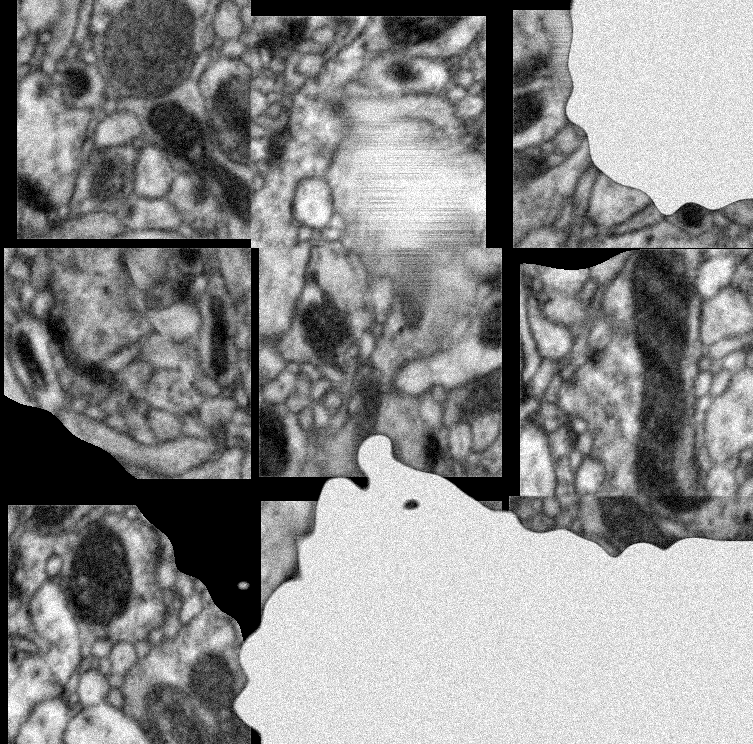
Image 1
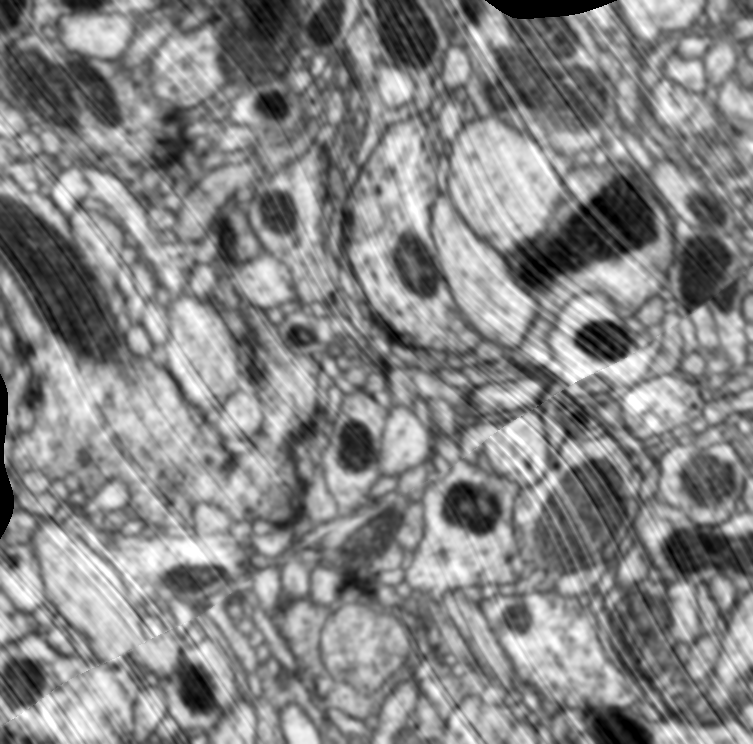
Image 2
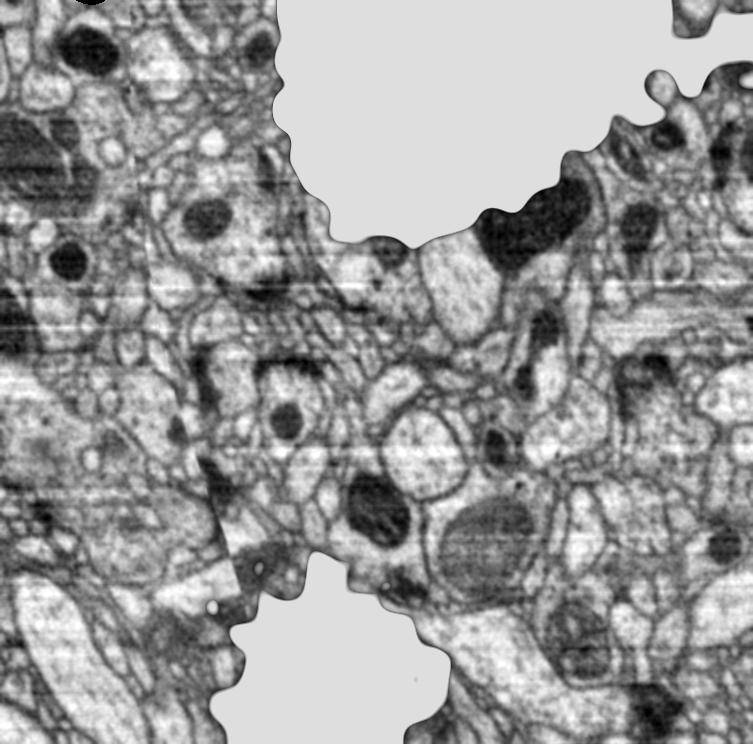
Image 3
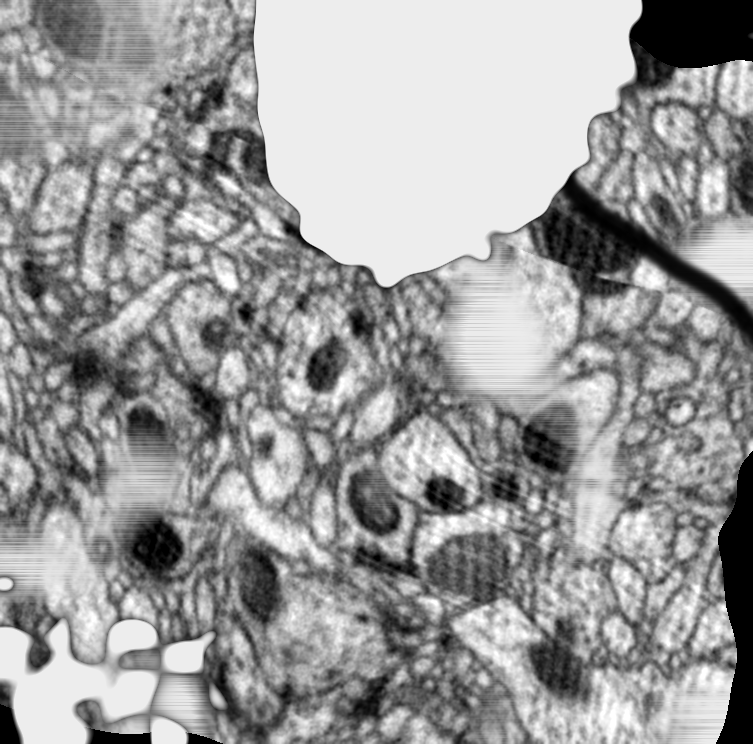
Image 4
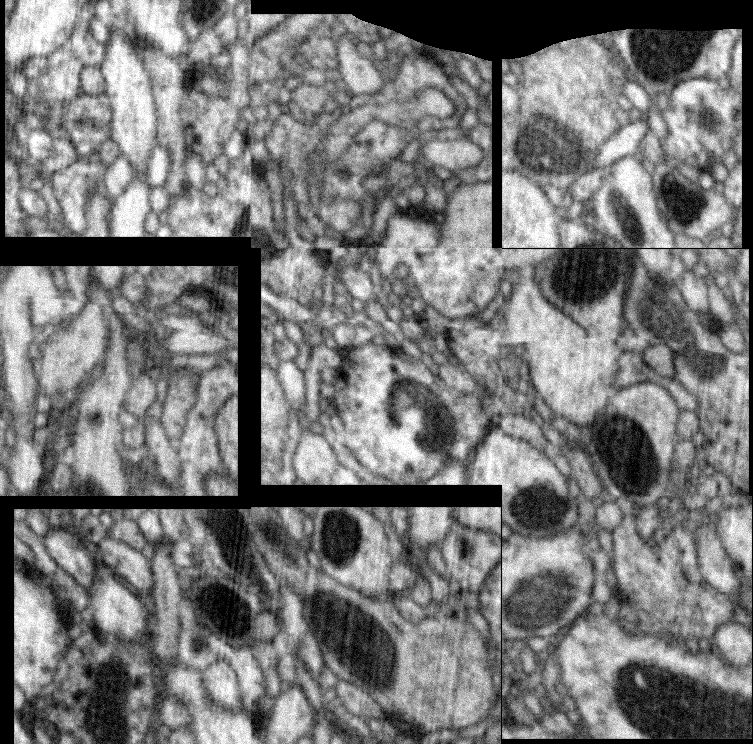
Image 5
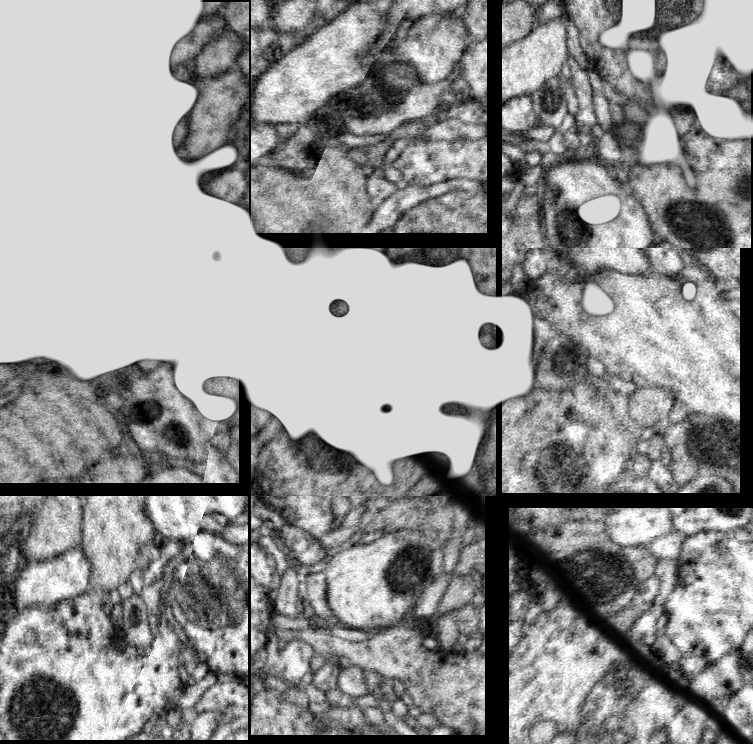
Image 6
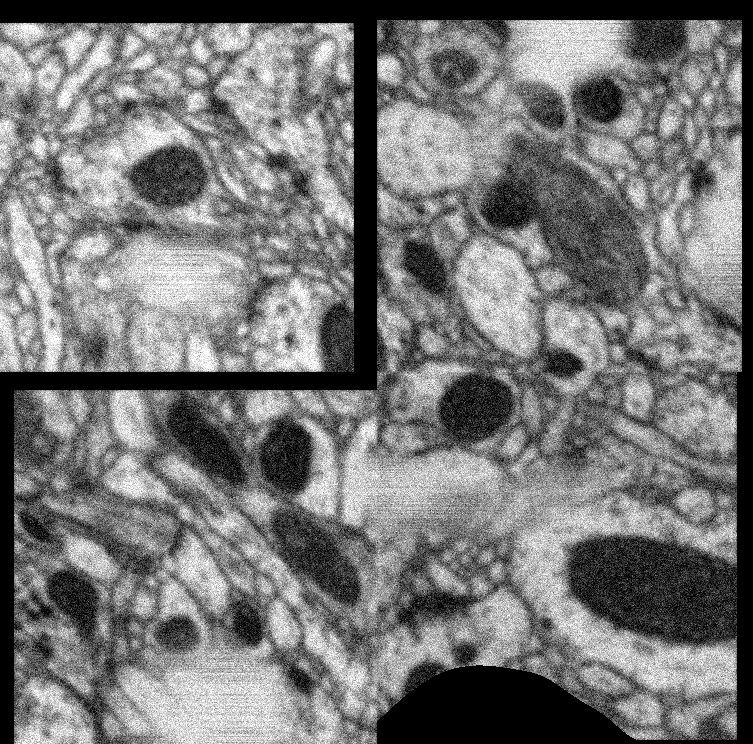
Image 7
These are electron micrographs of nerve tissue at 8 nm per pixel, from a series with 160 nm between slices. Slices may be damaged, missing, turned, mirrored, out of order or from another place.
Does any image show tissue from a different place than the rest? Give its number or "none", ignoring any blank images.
6

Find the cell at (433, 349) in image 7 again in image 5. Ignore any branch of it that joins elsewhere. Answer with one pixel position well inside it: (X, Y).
(523, 429)

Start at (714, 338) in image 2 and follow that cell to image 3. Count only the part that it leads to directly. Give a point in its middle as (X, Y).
(613, 294)

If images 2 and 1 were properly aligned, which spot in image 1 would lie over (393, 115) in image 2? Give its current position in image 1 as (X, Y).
(39, 649)

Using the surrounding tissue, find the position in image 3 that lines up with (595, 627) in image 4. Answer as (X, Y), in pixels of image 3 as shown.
(616, 620)

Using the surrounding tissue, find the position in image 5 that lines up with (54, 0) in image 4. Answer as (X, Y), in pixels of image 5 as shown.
(78, 104)

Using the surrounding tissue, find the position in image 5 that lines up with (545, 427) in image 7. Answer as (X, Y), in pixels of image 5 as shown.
(609, 535)

